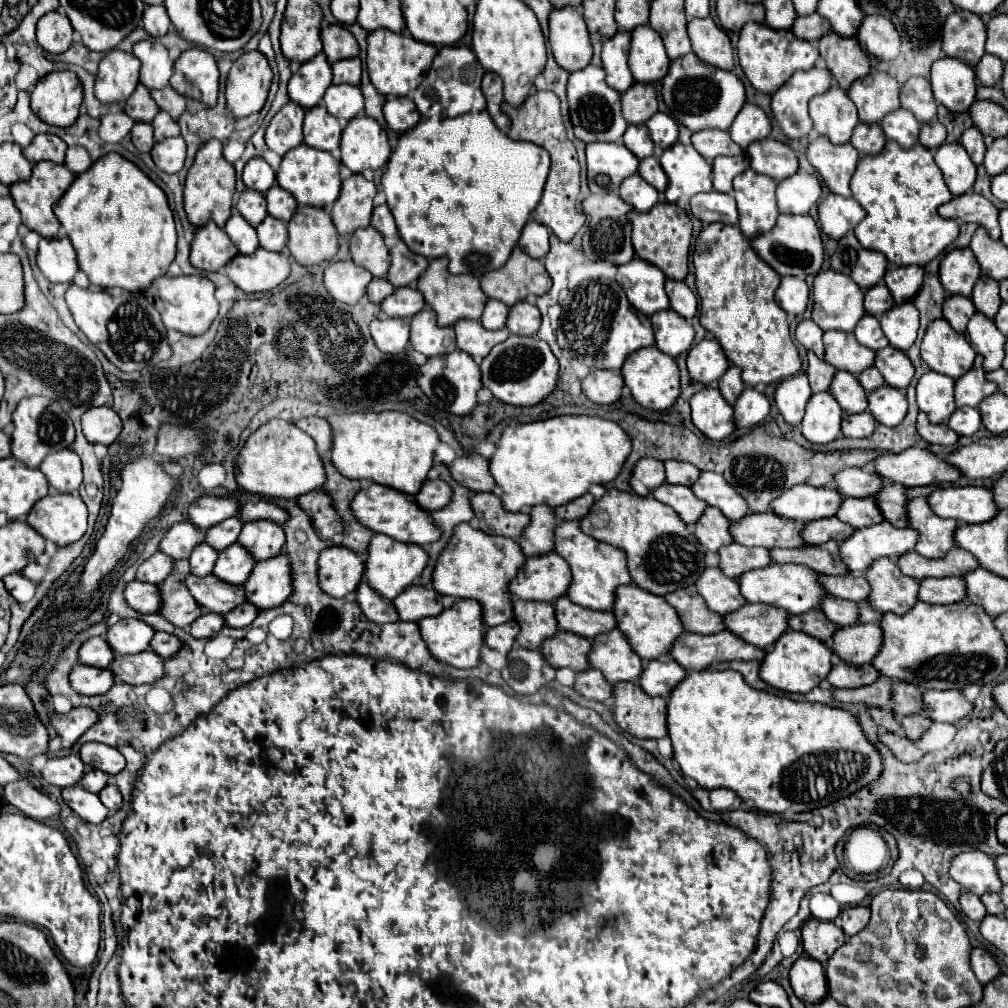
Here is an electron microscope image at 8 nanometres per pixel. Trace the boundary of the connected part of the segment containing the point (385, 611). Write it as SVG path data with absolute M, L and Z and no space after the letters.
M365 582L357 586L355 600L361 608L361 612L375 624L387 624L387 622L397 622L399 616L393 608L393 602L383 600L379 594L375 594Z

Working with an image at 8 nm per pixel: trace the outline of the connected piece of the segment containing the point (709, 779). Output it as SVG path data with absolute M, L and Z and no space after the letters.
M701 670L701 672L691 672L685 676L683 682L679 682L679 686L669 694L669 702L667 702L667 734L671 738L673 744L673 752L675 752L675 760L681 768L681 772L689 778L695 778L699 782L701 788L707 790L715 790L715 788L729 788L733 790L737 796L741 796L745 802L749 802L753 808L767 812L767 814L785 814L785 812L809 812L815 808L821 808L829 802L835 802L843 796L851 796L853 792L857 792L859 788L871 784L875 778L879 778L881 774L881 756L877 752L877 748L865 738L857 718L841 708L831 708L825 704L813 704L813 702L795 702L789 700L785 696L775 696L771 692L763 692L763 690L755 690L751 686L745 684L743 676L735 670Z

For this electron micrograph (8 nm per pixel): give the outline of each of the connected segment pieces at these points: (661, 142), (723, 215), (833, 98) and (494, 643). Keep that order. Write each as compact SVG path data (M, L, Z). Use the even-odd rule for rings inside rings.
M657 112L655 116L651 116L651 120L647 120L647 128L651 132L651 140L659 148L669 148L677 142L679 136L677 122L665 112Z
M715 190L705 194L695 194L691 198L691 214L703 224L723 222L737 224L737 206L731 194L719 194Z
M833 86L825 94L815 96L809 102L809 114L813 128L827 136L833 144L849 142L853 128L859 122L855 104L851 104L851 98L839 86Z
M513 620L513 622L505 622L505 624L501 624L501 626L487 628L487 632L485 632L485 642L487 642L489 648L507 654L507 652L513 648L513 644L515 644L517 632L519 632L519 624L515 624L515 620Z

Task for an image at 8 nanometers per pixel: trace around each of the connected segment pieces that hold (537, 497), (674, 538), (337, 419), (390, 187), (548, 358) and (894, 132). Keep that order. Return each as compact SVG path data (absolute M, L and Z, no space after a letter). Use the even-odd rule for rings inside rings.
M557 416L531 424L519 424L515 430L507 426L495 444L495 454L489 458L489 470L501 488L501 504L509 512L519 512L525 506L547 504L551 508L563 506L579 496L583 496L591 484L611 482L631 452L631 440L623 428L611 420L597 416Z
M607 490L601 500L595 500L591 512L581 520L581 530L599 542L621 548L627 554L629 574L635 586L665 596L679 586L691 588L703 572L705 554L693 532L681 522L671 506L633 492Z
M395 410L331 414L327 422L333 430L331 462L343 476L353 480L371 480L407 496L415 496L415 492L419 492L433 466L433 454L439 444L435 428Z
M445 46L443 50L439 50L439 54L435 56L435 60L431 64L429 74L419 84L419 88L415 88L411 92L411 98L417 104L421 116L423 118L435 118L435 120L423 120L415 128L407 130L407 132L403 132L399 136L399 144L393 150L393 154L389 158L389 164L387 164L387 170L385 170L385 174L381 178L382 189L387 194L387 206L391 208L393 216L395 216L395 224L397 224L397 230L399 230L399 236L403 238L403 242L411 248L411 252L419 252L421 256L427 256L429 260L442 256L449 258L449 272L451 274L465 274L467 272L467 274L481 276L483 272L501 268L507 262L507 258L511 256L511 250L515 248L515 244L517 244L517 240L521 236L521 230L523 230L525 222L529 220L529 214L537 208L537 204L541 200L541 192L543 192L543 186L545 186L545 180L547 180L547 174L549 174L549 154L547 154L545 148L535 146L531 142L515 142L515 140L511 140L501 130L497 130L497 126L493 124L491 116L487 116L486 100L481 94L481 78L483 78L484 74L485 70L481 68L481 64L479 64L479 60L477 60L477 56L475 56L475 52L471 48Z
M511 334L503 344L491 348L481 360L481 382L493 392L493 396L513 406L535 406L545 400L557 386L559 362L551 348L537 336Z
M897 108L895 112L889 112L881 120L881 128L883 128L887 140L895 140L901 148L911 148L917 142L921 126L915 120L913 112L905 110L905 108Z

